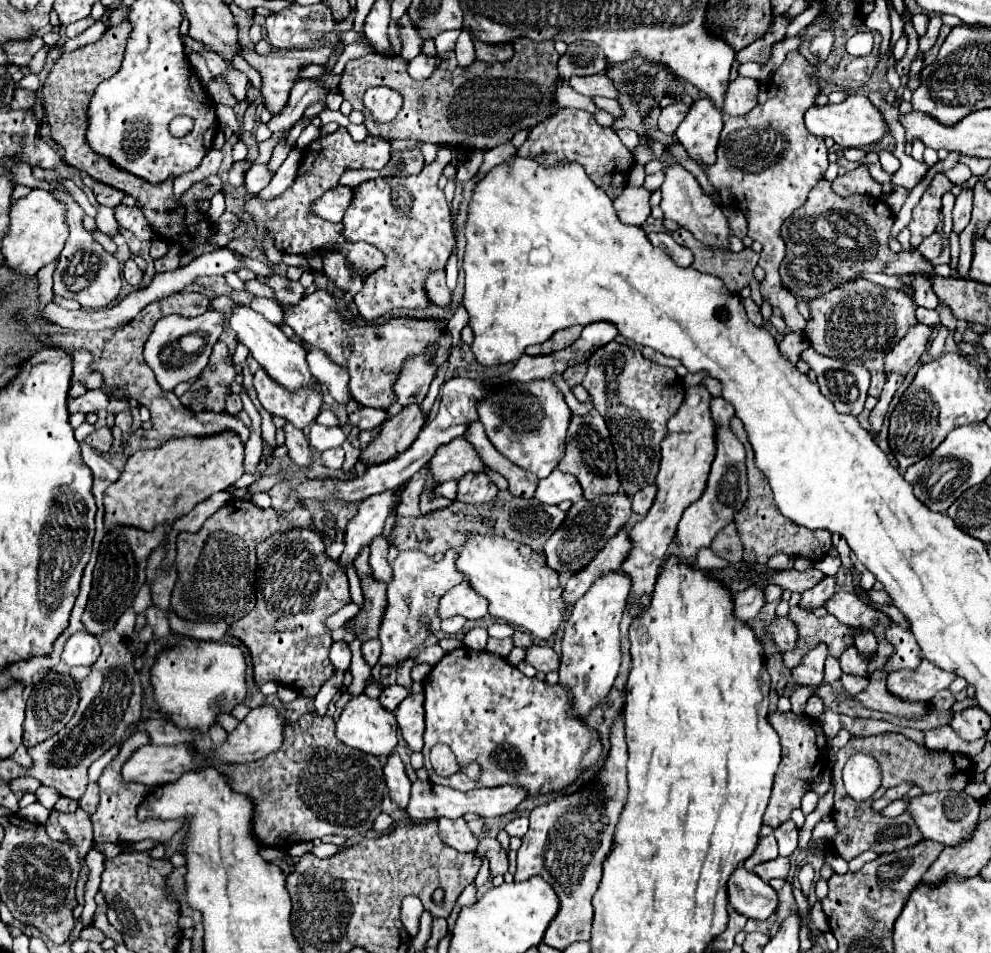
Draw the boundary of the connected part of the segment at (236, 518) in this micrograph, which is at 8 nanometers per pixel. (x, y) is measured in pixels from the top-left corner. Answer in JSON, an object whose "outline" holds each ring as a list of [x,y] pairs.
{"outline":[[[233,498],[229,504],[225,504],[221,510],[217,510],[213,516],[209,516],[197,534],[181,532],[177,536],[177,558],[175,558],[177,582],[171,592],[171,610],[179,618],[189,620],[189,622],[221,622],[221,620],[227,624],[237,622],[239,618],[243,618],[245,614],[249,614],[255,608],[253,570],[257,566],[257,554],[255,554],[257,542],[269,538],[273,532],[291,530],[292,524],[296,524],[296,528],[313,529],[311,519],[310,512],[302,507],[293,509],[288,512],[288,515],[277,516],[277,514],[273,514],[271,508],[261,510],[247,500]]]}

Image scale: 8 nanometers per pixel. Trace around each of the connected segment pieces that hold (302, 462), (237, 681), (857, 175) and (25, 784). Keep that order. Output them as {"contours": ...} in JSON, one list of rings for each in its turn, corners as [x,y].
{"contours":[[[[287,422],[285,436],[287,436],[285,446],[289,450],[289,458],[293,460],[293,464],[299,468],[309,468],[313,462],[313,450],[311,450],[309,442],[305,440],[305,434]]],[[[183,638],[181,646],[161,654],[151,670],[159,710],[169,714],[179,728],[199,728],[205,732],[215,724],[219,712],[231,712],[245,700],[245,668],[243,652],[237,646]]],[[[859,166],[853,172],[845,172],[843,176],[837,176],[831,186],[833,192],[839,196],[851,196],[851,194],[881,196],[881,184],[869,176],[869,170],[865,166]]],[[[21,776],[21,778],[11,780],[11,786],[15,786],[15,796],[21,798],[27,792],[35,792],[39,788],[39,780],[35,780],[31,776]]]]}

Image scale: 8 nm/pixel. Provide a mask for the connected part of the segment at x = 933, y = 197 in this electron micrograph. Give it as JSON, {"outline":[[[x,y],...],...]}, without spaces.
{"outline":[[[935,174],[929,188],[921,196],[919,204],[913,208],[913,220],[909,222],[911,230],[911,248],[917,248],[923,238],[931,236],[941,220],[941,196],[951,190],[953,184],[945,174]]]}

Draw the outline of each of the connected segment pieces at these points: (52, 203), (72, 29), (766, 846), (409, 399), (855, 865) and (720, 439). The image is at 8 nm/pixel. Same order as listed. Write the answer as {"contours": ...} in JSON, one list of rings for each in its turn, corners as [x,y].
{"contours":[[[[35,188],[11,206],[9,218],[9,230],[1,240],[1,256],[9,270],[23,274],[25,278],[33,278],[43,266],[59,258],[69,236],[69,228],[65,228],[65,220],[61,216],[61,204],[57,204],[51,192]]],[[[87,16],[87,18],[83,18],[83,20],[77,20],[77,22],[69,24],[69,26],[65,26],[65,34],[67,34],[67,38],[73,38],[73,36],[81,34],[85,28],[89,28],[89,26],[93,26],[93,24],[95,24],[95,18],[93,18],[93,16]]],[[[765,836],[759,840],[759,846],[757,846],[757,852],[753,852],[753,856],[749,860],[745,860],[743,868],[745,870],[751,870],[753,866],[761,864],[761,862],[767,862],[767,860],[773,860],[777,858],[777,840],[775,836]]],[[[445,332],[437,346],[441,352],[437,352],[437,356],[433,356],[435,364],[427,361],[425,356],[417,356],[417,358],[409,360],[409,364],[405,364],[405,368],[401,370],[401,376],[397,378],[397,384],[395,384],[397,402],[401,402],[403,406],[409,406],[412,403],[422,404],[429,392],[429,384],[431,384],[435,372],[447,360],[449,344],[451,344],[451,334]]],[[[868,850],[861,854],[859,854],[857,857],[853,858],[853,860],[850,860],[848,862],[849,871],[851,872],[857,872],[860,870],[866,863],[873,861],[878,857],[877,854],[875,854],[873,851]]],[[[711,398],[711,418],[715,422],[715,460],[711,466],[711,474],[709,474],[709,482],[707,488],[703,492],[703,496],[693,502],[681,516],[679,526],[677,526],[677,548],[673,550],[673,556],[677,556],[681,562],[695,566],[695,558],[697,558],[697,550],[699,548],[707,548],[711,544],[711,540],[715,538],[715,534],[725,526],[733,522],[733,516],[741,510],[745,498],[747,498],[747,468],[745,468],[745,448],[739,442],[739,438],[731,432],[729,428],[729,420],[733,418],[735,410],[733,406],[723,400],[723,398]]]]}

